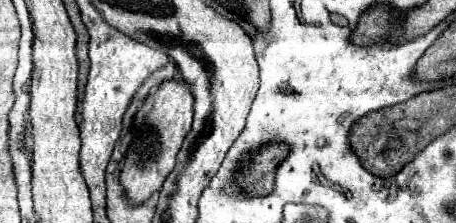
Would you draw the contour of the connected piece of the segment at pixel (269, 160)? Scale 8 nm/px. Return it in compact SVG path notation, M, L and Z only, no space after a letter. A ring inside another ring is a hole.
M271 142L261 146L261 150L257 150L257 154L251 156L249 164L235 174L239 186L245 188L249 196L269 194L273 190L275 170L281 164L281 160L285 160L287 154L289 154L289 148L285 144Z

